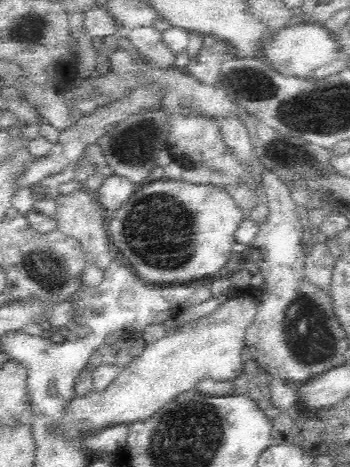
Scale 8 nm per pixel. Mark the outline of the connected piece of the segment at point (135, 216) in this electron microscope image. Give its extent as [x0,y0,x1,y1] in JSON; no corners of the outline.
[91,172,244,285]

